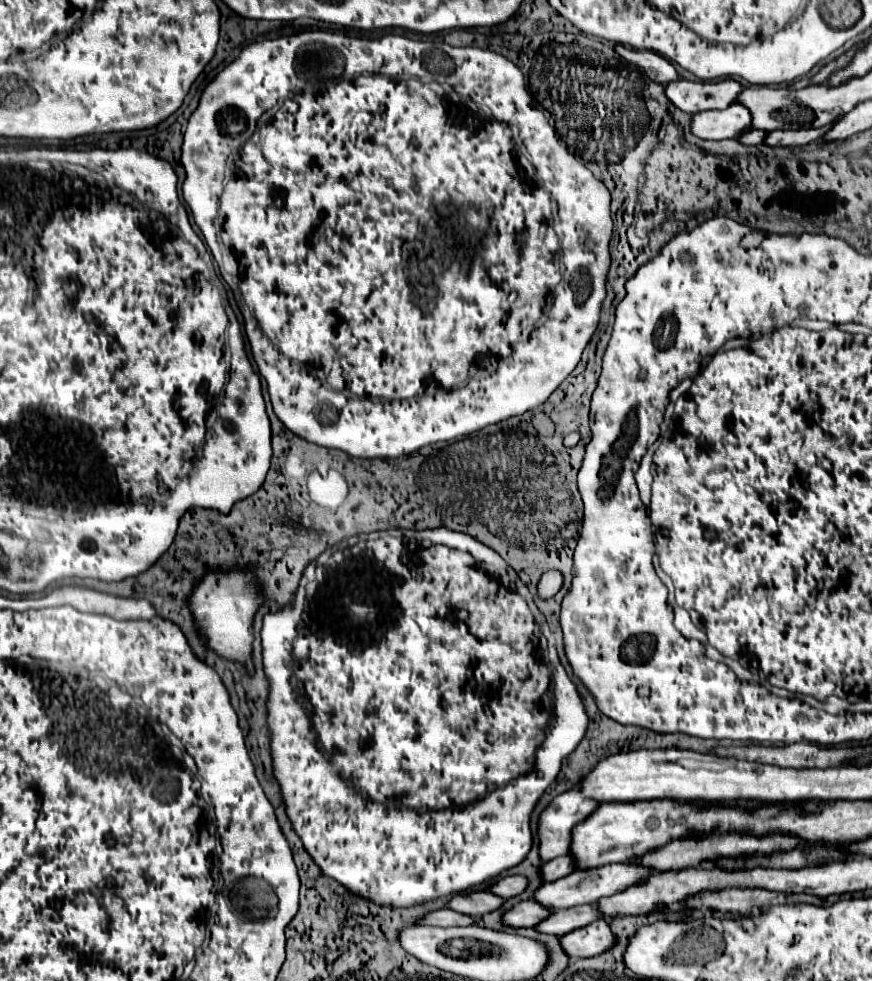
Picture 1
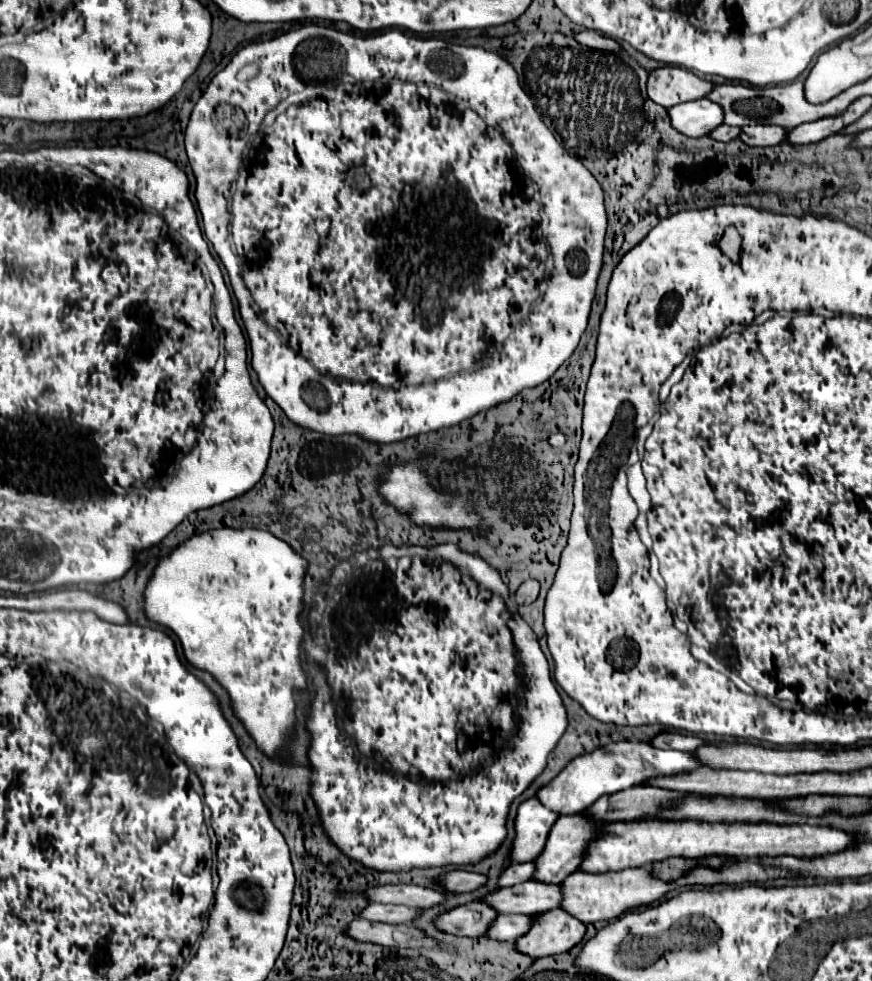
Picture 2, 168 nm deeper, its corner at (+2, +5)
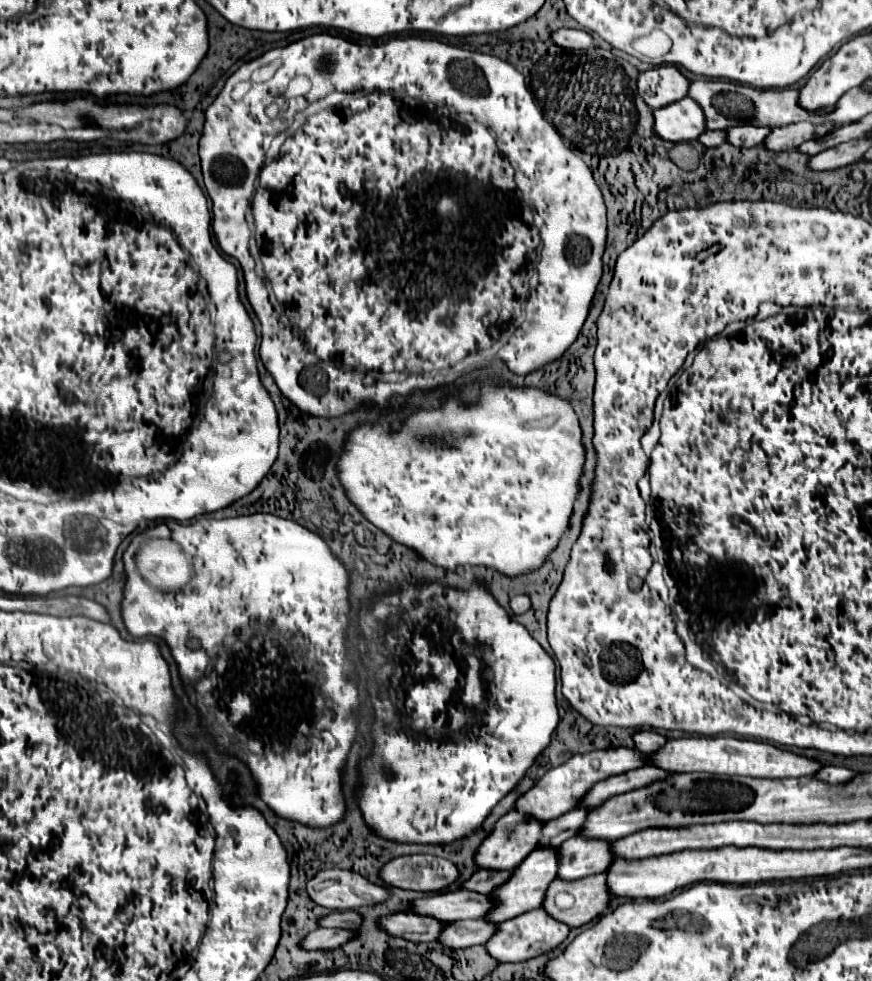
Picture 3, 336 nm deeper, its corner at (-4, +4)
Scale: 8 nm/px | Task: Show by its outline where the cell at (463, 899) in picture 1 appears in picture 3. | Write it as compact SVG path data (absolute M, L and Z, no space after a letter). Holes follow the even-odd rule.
M325 868L319 870L305 886L309 898L329 910L355 910L387 900L389 892L383 886L371 884L351 870Z

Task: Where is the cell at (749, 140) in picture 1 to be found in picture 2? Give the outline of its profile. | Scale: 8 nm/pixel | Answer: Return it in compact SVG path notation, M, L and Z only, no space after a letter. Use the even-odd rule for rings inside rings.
M721 125L721 129L715 129L709 137L713 137L715 141L733 141L733 139L739 139L739 133L741 133L739 127Z

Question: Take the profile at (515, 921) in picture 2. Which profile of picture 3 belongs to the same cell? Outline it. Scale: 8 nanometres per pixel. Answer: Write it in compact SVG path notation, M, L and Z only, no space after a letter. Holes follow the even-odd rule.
M485 920L447 922L439 934L439 944L455 950L467 948L487 942L487 938L491 938L493 932L495 932L495 924L489 924Z

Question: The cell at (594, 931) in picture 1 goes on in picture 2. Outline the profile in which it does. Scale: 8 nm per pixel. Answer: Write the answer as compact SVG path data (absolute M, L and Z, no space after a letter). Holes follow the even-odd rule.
M553 909L537 917L533 929L515 941L521 953L531 957L547 957L571 951L585 937L585 923L569 915L565 909Z

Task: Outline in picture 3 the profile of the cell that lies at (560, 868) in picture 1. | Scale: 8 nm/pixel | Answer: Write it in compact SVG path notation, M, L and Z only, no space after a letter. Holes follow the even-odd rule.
M475 870L473 876L465 882L461 882L463 890L469 892L479 892L479 894L489 894L493 886L507 882L509 872L491 872L491 870Z

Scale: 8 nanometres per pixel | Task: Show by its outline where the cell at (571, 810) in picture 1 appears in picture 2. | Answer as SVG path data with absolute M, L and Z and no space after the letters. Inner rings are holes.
M537 797L523 801L515 817L517 835L515 835L511 859L517 863L535 861L543 853L549 831L559 817L561 815L557 811L547 809Z

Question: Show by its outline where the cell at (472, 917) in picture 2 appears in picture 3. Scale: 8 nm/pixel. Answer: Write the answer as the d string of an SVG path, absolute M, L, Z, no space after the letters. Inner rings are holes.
M397 912L379 918L379 928L389 936L401 936L409 942L435 942L443 922L423 918L413 912Z

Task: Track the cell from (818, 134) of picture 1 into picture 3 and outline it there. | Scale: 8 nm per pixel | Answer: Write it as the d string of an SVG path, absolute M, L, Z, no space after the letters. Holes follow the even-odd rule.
M741 124L741 126L731 126L725 130L727 132L727 142L737 146L737 148L753 148L763 144L767 134L771 132L769 128L763 126L753 126L753 124Z

